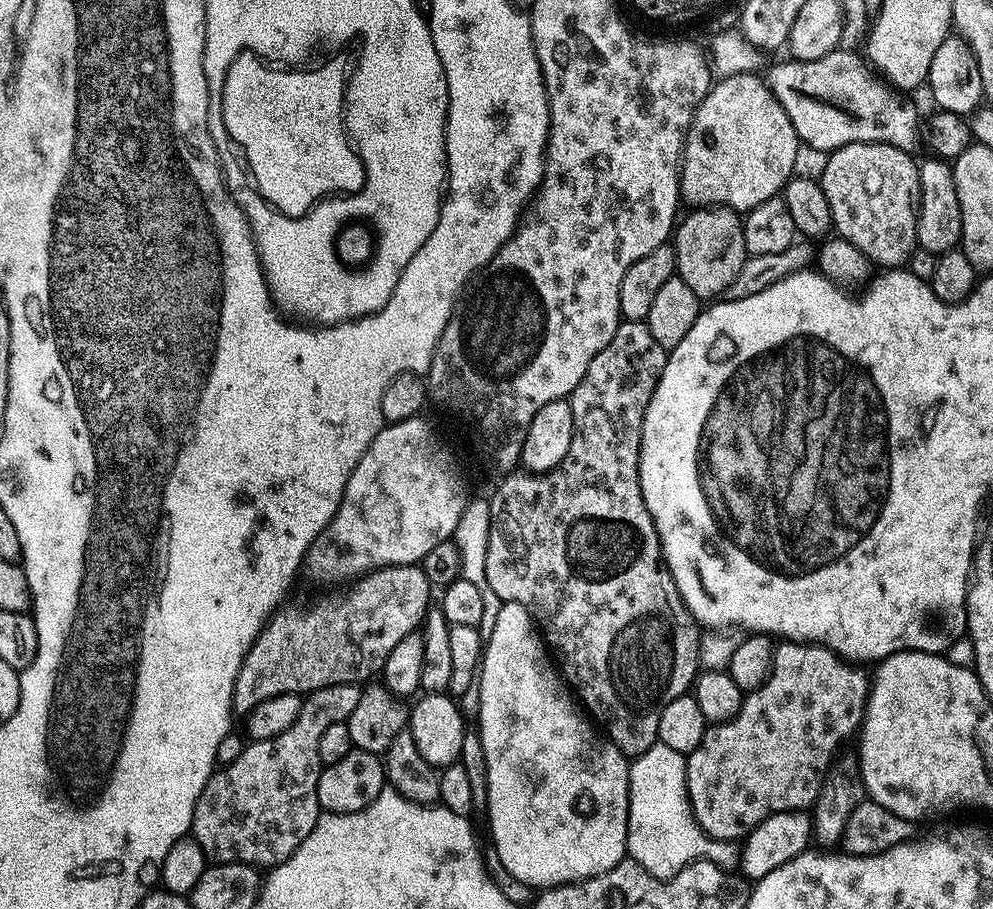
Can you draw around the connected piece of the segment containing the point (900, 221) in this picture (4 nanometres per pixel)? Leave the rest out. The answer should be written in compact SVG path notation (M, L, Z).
M847 144L836 149L825 159L828 161L824 164L824 173L818 176L818 183L824 189L826 202L830 204L830 210L832 211L832 227L838 233L839 239L849 240L863 256L868 257L873 265L881 264L881 269L884 270L896 270L907 265L908 260L918 247L916 243L916 210L920 194L920 170L917 161L915 159L912 161L912 159L913 157L909 153L889 144Z

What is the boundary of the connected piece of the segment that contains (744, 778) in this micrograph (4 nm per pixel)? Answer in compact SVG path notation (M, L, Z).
M780 642L775 645L772 669L764 684L745 695L733 720L705 727L702 742L698 742L695 750L687 753L688 802L706 835L713 840L736 842L747 837L766 818L780 812L808 810L815 805L829 779L828 767L840 743L852 735L853 739L861 731L864 722L870 676L860 668L863 667L818 644Z

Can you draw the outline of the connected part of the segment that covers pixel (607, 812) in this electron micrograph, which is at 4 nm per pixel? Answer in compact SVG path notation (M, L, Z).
M503 602L498 611L494 630L483 645L482 663L478 669L480 686L480 724L478 731L482 738L482 750L486 754L488 767L488 824L492 827L492 840L496 843L496 856L500 864L520 884L529 884L535 890L555 888L558 884L575 884L577 880L588 880L592 876L610 870L625 859L628 851L628 770L629 757L614 746L614 742L598 731L597 725L586 715L583 707L574 699L561 673L554 667L553 657L538 631L532 615L518 602Z

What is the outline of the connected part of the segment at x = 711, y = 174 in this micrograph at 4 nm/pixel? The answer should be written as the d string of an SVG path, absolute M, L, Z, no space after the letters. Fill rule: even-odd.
M741 74L717 79L696 108L684 138L680 173L680 190L683 199L687 203L689 200L689 205L723 206L747 214L762 202L773 199L797 171L796 155L802 149L802 141L786 110L782 110L776 100L776 95L769 90L763 79L758 80L756 77L754 74Z

